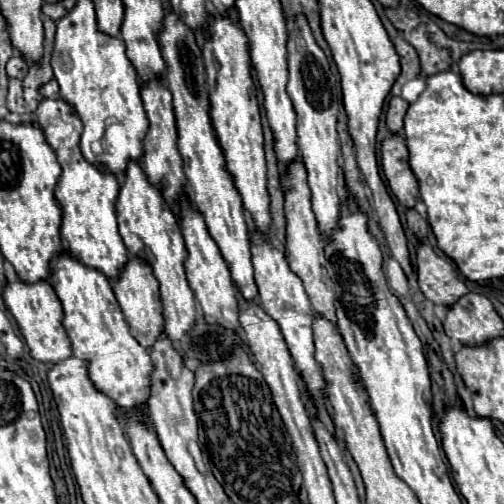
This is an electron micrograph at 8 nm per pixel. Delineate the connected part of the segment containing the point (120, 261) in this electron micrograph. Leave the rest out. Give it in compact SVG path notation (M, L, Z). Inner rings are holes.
M44 99L38 105L36 117L48 145L54 149L62 167L62 177L56 185L56 199L62 205L62 239L68 243L68 253L82 265L100 271L110 281L116 281L128 263L128 249L124 247L116 221L116 199L120 185L112 173L104 175L82 157L78 147L82 123L66 101Z

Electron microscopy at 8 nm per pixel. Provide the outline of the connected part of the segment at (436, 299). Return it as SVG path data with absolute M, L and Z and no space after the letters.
M424 241L416 247L416 277L420 291L436 305L452 305L468 293L454 267Z

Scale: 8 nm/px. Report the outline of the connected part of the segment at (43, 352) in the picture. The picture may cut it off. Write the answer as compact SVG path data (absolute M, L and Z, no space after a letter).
M38 281L38 283L8 283L4 289L4 303L8 307L8 311L14 315L20 333L24 335L30 355L40 361L40 363L60 363L64 359L68 359L72 355L72 347L70 347L70 339L62 327L62 319L64 319L64 311L62 305L54 293L54 289L50 287L48 281Z

